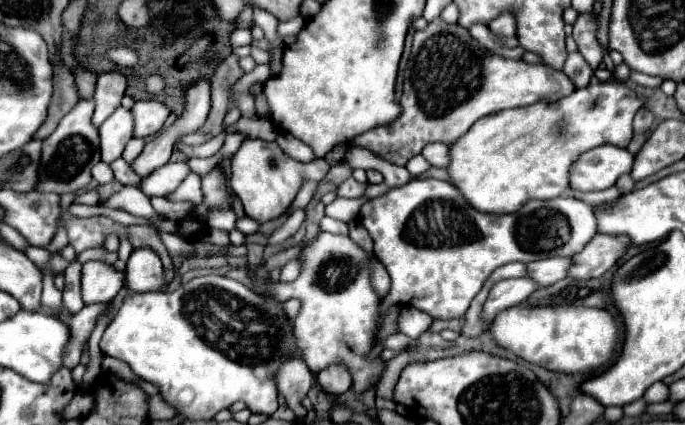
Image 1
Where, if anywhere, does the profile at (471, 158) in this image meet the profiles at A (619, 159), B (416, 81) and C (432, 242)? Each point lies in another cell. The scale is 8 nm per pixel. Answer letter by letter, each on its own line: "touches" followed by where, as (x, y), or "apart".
A: touches (589, 150)
B: touches (510, 108)
C: touches (503, 213)

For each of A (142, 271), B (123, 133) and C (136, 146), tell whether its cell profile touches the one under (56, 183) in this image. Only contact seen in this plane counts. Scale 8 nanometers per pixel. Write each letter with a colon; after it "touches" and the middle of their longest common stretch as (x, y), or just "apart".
A: apart
B: touches (99, 143)
C: apart

